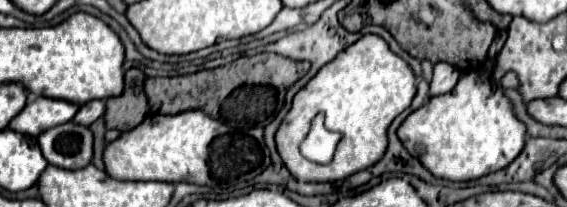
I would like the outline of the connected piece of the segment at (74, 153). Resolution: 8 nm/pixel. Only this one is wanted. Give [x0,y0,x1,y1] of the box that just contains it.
[36,122,92,170]

